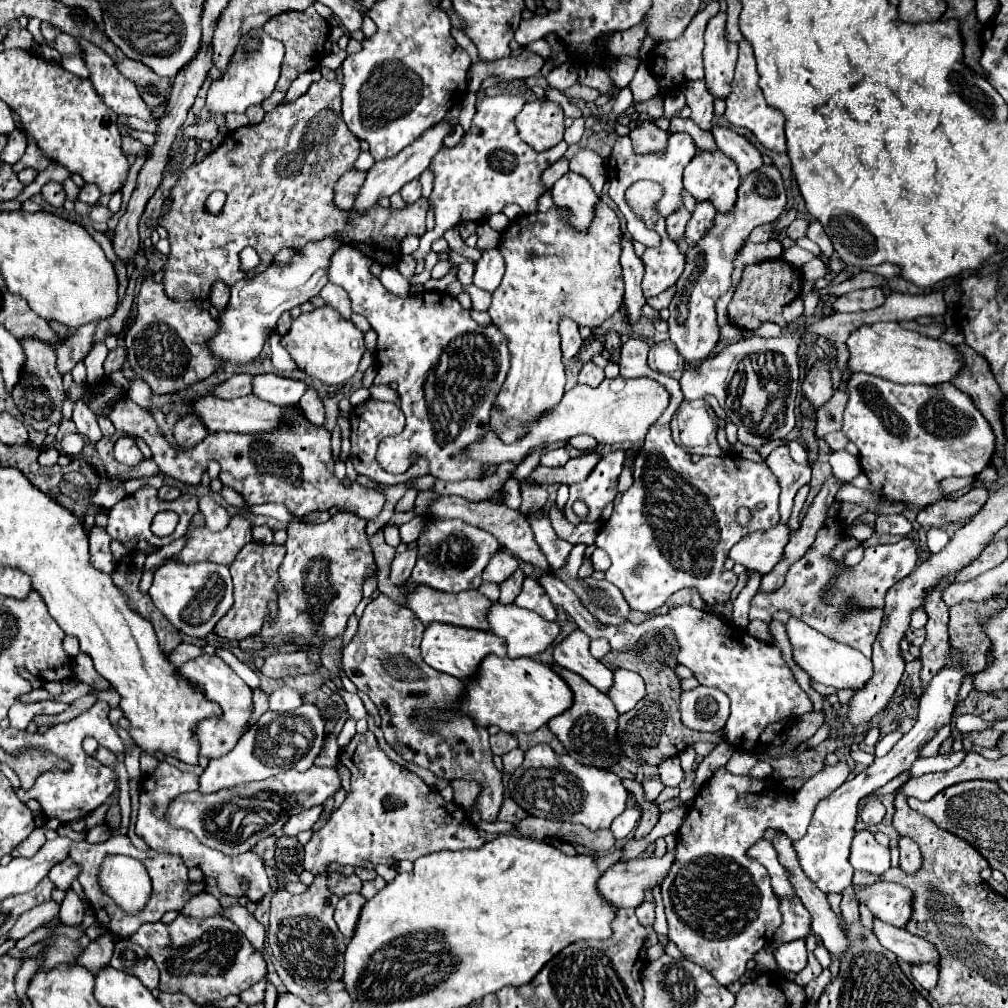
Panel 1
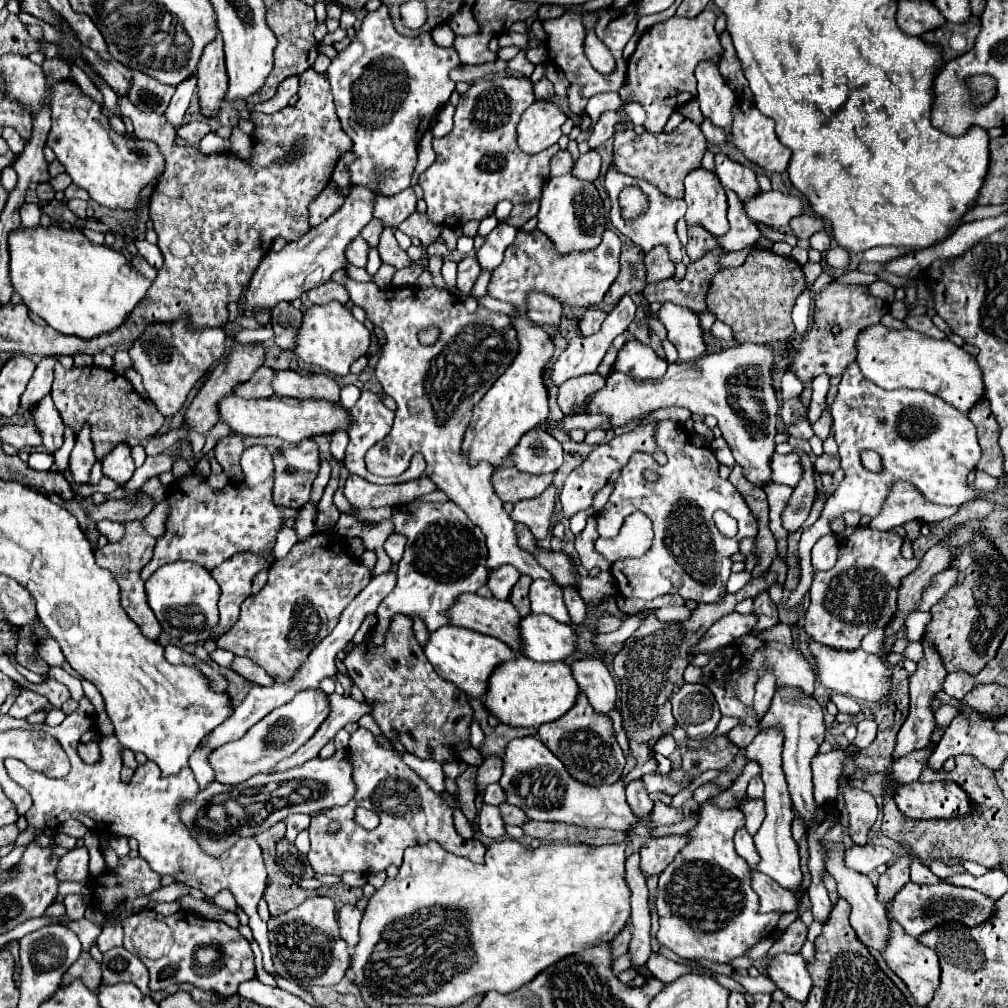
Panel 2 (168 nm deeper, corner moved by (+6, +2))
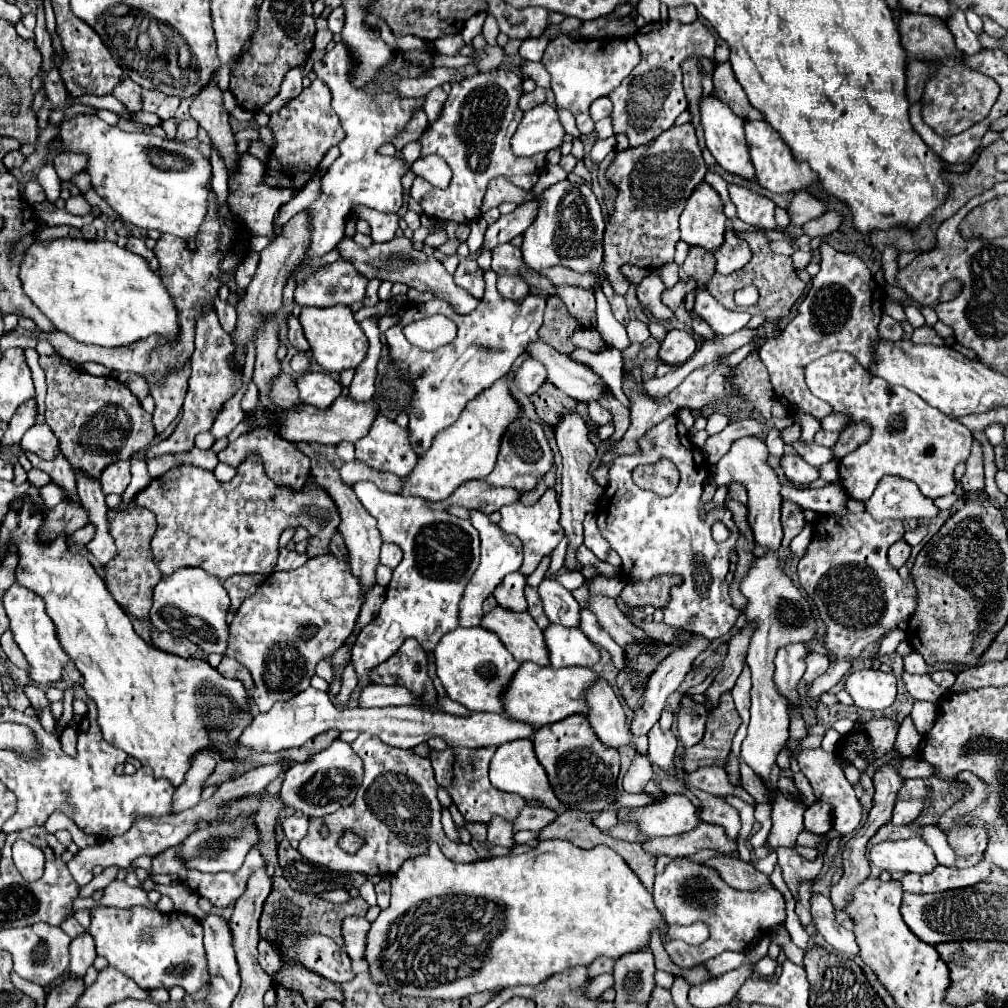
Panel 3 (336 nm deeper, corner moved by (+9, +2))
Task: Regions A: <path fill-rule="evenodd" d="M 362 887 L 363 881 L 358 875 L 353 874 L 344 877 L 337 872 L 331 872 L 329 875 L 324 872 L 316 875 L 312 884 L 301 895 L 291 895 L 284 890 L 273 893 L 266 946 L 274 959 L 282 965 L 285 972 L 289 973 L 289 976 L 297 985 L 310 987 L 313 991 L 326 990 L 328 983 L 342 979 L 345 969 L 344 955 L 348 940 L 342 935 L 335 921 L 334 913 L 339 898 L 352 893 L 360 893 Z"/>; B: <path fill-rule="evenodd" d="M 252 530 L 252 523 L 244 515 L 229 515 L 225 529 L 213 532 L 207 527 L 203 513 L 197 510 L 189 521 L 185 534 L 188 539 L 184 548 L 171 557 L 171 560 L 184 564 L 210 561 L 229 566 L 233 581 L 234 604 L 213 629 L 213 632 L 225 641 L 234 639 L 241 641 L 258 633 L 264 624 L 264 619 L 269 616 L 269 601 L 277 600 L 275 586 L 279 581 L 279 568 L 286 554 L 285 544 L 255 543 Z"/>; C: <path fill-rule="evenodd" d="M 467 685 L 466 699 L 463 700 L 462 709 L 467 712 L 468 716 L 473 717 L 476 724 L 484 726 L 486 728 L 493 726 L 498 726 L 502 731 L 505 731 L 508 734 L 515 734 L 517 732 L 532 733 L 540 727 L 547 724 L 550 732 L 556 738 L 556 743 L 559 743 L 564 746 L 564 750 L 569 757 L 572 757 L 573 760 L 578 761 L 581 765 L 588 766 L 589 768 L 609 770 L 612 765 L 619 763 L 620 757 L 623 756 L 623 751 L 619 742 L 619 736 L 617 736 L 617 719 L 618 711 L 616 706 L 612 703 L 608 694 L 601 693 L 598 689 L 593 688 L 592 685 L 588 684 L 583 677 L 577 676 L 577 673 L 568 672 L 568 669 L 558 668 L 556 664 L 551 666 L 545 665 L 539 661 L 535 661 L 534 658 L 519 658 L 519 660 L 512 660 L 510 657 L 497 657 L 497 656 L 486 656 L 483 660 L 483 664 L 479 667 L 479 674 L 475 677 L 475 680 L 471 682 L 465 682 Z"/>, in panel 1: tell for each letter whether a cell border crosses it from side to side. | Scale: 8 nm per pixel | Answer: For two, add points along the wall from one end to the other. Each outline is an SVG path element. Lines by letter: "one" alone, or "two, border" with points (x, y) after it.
A: two, border (328, 875), (326, 877), (326, 885), (338, 898)
B: two, border (252, 541), (248, 542), (228, 565)
C: two, border (551, 666), (568, 685), (573, 701), (566, 710), (554, 716), (547, 724)

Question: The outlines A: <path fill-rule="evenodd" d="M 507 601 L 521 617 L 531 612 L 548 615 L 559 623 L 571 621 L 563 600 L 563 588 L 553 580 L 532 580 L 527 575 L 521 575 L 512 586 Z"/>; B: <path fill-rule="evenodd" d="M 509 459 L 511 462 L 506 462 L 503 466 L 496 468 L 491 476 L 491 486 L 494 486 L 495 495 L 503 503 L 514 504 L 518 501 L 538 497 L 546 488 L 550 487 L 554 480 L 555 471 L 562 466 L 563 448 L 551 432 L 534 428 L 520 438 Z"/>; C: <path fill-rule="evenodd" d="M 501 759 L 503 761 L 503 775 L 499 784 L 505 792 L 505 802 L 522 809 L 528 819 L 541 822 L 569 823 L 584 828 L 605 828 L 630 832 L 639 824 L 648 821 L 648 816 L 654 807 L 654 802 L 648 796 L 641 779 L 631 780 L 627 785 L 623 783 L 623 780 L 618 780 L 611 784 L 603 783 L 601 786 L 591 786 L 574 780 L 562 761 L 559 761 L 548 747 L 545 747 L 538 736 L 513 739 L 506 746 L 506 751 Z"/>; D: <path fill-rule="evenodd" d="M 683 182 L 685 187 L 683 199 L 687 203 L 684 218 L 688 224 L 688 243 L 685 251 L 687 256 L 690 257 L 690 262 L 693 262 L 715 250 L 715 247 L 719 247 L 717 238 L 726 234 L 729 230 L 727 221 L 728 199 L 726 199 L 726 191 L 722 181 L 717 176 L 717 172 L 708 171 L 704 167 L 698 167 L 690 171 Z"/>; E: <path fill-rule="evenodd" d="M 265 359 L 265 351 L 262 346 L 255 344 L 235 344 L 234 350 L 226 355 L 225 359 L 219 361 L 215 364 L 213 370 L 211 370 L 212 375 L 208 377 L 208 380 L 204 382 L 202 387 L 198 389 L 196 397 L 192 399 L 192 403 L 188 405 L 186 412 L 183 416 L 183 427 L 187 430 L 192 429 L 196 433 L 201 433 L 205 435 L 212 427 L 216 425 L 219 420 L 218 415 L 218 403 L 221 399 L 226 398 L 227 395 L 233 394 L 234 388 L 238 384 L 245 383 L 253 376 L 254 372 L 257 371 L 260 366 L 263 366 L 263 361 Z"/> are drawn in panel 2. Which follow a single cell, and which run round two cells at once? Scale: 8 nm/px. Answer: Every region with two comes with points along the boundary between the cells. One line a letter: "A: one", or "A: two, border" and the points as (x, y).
A: two, border (532, 580), (526, 594), (531, 611)
B: two, border (510, 462), (519, 470), (527, 473), (554, 473)
C: two, border (626, 785), (624, 787), (624, 795), (629, 809), (637, 817), (647, 818)
D: two, border (688, 225), (700, 225), (716, 238)
E: one

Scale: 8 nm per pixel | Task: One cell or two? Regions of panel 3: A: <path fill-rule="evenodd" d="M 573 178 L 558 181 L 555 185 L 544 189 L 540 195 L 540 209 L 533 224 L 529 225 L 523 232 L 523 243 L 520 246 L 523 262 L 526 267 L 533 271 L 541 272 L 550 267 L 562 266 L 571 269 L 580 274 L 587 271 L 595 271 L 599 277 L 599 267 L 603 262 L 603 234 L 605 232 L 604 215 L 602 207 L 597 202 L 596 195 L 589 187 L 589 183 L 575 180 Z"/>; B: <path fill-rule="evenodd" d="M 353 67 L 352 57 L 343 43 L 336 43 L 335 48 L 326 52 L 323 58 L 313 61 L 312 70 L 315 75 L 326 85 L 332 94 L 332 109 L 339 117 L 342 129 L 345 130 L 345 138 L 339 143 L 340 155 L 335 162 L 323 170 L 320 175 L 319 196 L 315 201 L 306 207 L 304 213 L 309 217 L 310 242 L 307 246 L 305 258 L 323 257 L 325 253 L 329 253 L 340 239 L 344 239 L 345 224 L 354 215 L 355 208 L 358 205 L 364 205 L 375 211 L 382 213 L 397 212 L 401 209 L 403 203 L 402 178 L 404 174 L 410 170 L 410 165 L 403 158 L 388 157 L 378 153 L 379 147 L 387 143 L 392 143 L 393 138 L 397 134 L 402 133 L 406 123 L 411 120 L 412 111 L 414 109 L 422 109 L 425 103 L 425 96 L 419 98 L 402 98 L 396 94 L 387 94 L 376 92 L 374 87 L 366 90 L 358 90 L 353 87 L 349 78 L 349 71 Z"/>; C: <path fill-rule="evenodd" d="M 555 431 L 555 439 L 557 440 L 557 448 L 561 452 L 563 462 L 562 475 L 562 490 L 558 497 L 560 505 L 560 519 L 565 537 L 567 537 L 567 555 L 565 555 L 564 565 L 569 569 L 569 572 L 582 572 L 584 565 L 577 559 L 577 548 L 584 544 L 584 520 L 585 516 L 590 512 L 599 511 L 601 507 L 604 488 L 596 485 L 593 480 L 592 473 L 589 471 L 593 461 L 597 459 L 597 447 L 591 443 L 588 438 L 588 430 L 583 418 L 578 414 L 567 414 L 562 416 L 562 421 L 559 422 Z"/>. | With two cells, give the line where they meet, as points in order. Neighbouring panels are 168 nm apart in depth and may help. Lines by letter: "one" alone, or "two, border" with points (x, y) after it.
A: one
B: one
C: one

